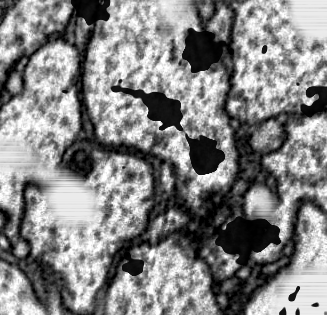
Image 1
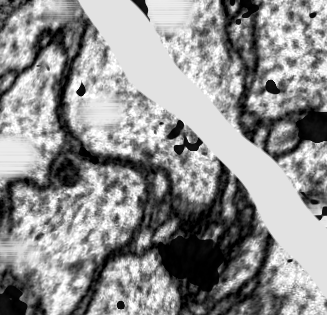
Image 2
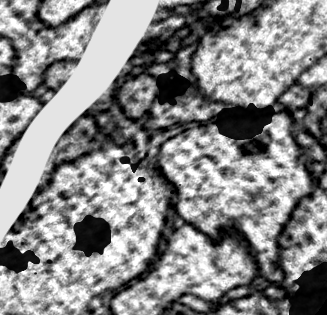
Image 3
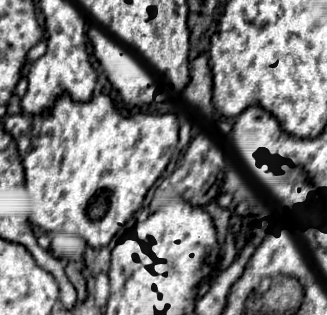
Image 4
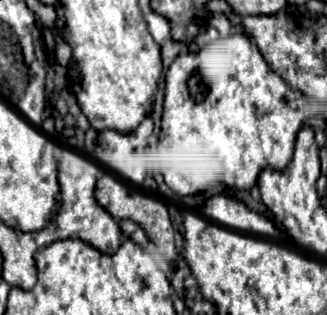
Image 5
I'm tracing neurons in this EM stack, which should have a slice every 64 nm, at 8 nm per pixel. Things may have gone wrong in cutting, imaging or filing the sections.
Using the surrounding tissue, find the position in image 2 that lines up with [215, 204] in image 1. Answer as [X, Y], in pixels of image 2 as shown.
[196, 229]

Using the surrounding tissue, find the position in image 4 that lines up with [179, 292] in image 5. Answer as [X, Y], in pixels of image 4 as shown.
[205, 41]

